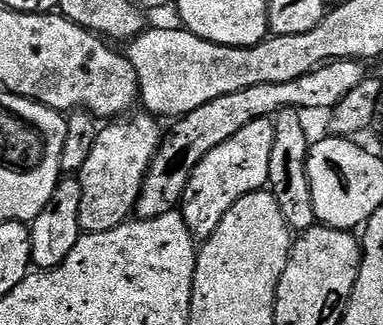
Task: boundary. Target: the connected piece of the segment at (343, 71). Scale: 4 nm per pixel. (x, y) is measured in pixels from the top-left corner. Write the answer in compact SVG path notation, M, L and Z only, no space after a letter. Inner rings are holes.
M359 59L324 63L319 68L301 75L301 79L293 79L283 84L258 84L246 88L245 91L213 99L211 103L178 118L172 124L173 129L171 131L169 129L164 136L164 141L145 175L141 195L135 204L134 216L144 221L157 219L157 215L176 212L180 208L197 163L201 163L201 159L214 147L232 138L249 123L259 118L276 116L283 109L301 110L307 107L334 109L337 103L341 103L341 99L345 99L345 95L349 95L349 91L353 91L363 81L365 76L363 65L364 62Z

